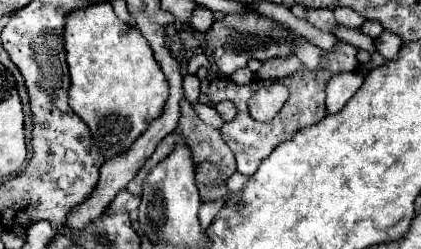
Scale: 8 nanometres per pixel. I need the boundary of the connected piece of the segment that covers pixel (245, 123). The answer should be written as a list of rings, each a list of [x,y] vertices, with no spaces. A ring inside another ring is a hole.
[[[337,43],[335,51],[325,53],[321,59],[321,66],[317,71],[309,71],[309,69],[301,69],[297,75],[289,75],[285,79],[281,79],[281,83],[289,89],[289,99],[283,105],[283,108],[277,117],[274,117],[267,123],[257,123],[251,119],[249,109],[247,109],[247,101],[249,97],[259,89],[259,81],[253,81],[249,85],[235,85],[229,79],[213,79],[211,81],[211,89],[209,89],[209,99],[211,101],[233,101],[237,107],[237,119],[233,119],[231,123],[225,123],[221,127],[221,135],[225,139],[225,143],[231,147],[231,151],[235,153],[237,159],[237,171],[243,175],[253,175],[259,167],[259,163],[281,143],[293,139],[293,135],[297,131],[301,131],[301,127],[305,129],[307,125],[315,125],[325,117],[325,85],[329,83],[331,75],[340,71],[355,71],[359,67],[359,61],[355,59],[357,49],[349,43]]]

